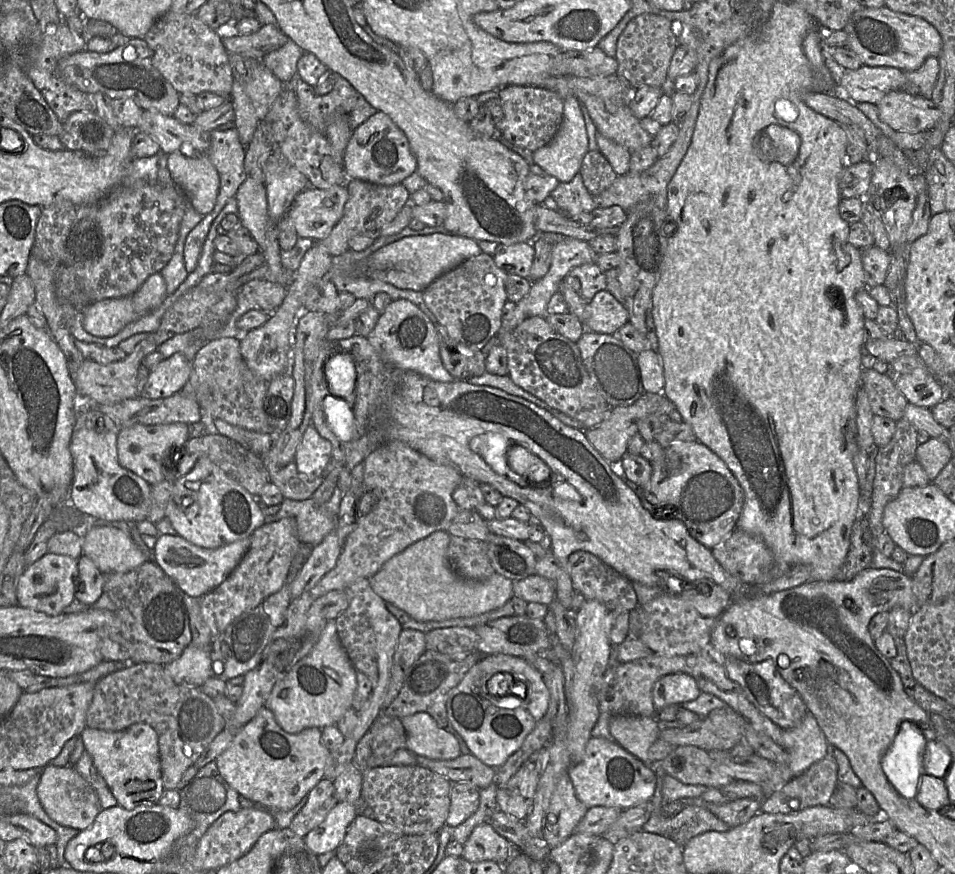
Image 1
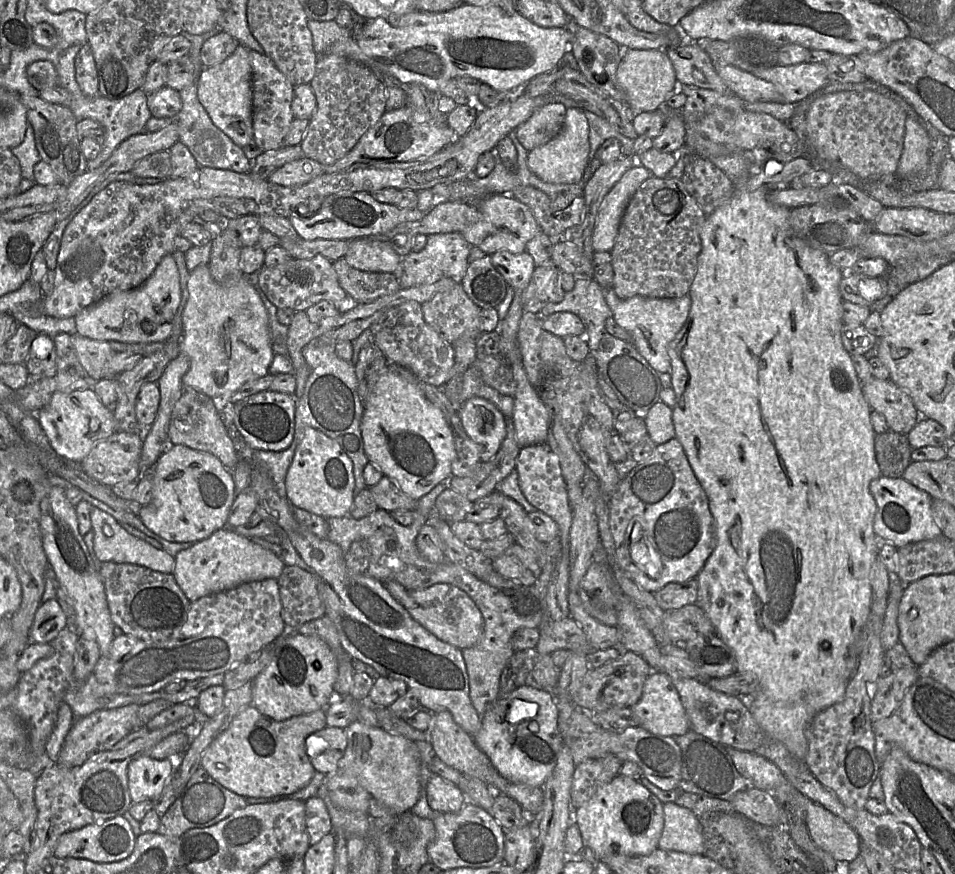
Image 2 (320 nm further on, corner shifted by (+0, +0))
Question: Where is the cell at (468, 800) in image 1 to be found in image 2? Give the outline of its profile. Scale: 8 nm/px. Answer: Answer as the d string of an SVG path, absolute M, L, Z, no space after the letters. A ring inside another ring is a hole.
M439 775L430 778L426 791L429 806L436 813L458 812L465 805L462 791L454 783Z

